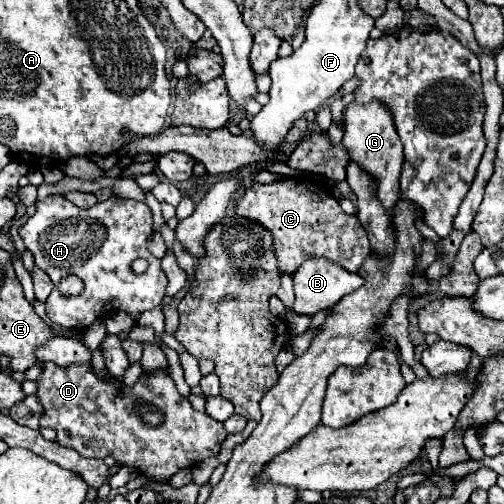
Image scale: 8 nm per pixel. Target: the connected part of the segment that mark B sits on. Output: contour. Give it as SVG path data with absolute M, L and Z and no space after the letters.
M307 260L307 262L303 262L301 268L293 274L293 282L295 282L293 312L295 314L307 314L307 316L313 316L315 312L321 312L321 310L335 306L345 294L351 294L353 290L357 290L359 286L365 284L365 280L359 274L351 274L351 272L343 270L341 266L329 262L329 260Z

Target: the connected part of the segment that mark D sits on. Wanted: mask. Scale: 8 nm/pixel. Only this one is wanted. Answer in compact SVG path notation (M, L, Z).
M49 362L43 366L37 384L39 384L37 398L45 408L41 418L41 428L57 430L57 442L61 446L73 448L87 458L113 456L119 466L135 466L141 470L143 476L155 482L167 482L179 470L193 468L205 458L217 456L227 436L223 424L213 420L205 412L197 412L189 404L189 400L177 392L175 382L163 370L141 376L137 384L127 390L121 380L115 378L111 378L109 382L99 380L89 364L75 364L69 368L61 368Z

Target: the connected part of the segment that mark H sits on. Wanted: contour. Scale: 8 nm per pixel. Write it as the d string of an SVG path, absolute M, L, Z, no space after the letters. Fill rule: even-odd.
M53 194L35 202L35 214L19 228L25 248L33 254L35 266L41 268L57 286L61 278L73 274L85 284L79 296L65 296L53 290L47 298L47 314L53 324L63 330L85 330L109 312L121 310L135 322L141 312L157 308L165 298L167 276L161 262L147 250L147 238L153 234L153 216L147 204L112 195L93 208L77 208L63 194ZM135 258L149 260L145 274L135 274L131 262Z

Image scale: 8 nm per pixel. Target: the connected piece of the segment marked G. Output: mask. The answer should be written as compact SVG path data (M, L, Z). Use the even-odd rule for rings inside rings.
M373 100L373 104L349 102L347 110L343 112L343 124L345 124L343 144L347 146L351 160L365 168L377 180L379 184L377 198L387 210L391 210L399 200L399 176L403 166L403 146L395 132L391 112L387 112L387 108L379 104L379 100Z

